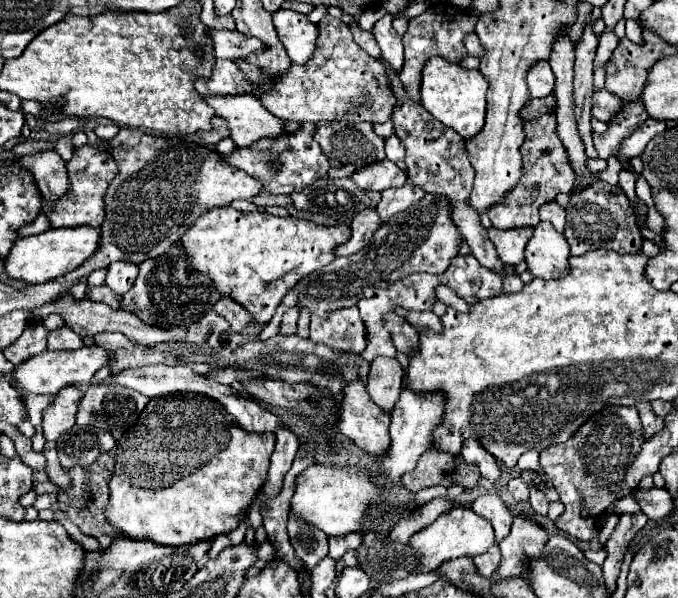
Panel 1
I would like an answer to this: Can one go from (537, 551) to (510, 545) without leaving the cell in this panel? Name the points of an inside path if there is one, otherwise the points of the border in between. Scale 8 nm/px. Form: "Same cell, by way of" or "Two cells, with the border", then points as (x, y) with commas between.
Same cell, by way of (516, 543)

